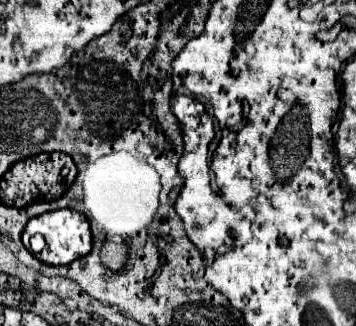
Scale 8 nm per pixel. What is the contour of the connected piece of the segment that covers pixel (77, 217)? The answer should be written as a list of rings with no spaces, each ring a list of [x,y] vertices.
[[[70,208],[52,210],[52,212],[46,212],[46,214],[32,218],[22,232],[22,242],[26,244],[26,248],[28,248],[30,236],[36,234],[36,232],[44,234],[44,238],[46,238],[46,248],[40,254],[36,254],[36,258],[46,262],[46,264],[52,264],[52,266],[70,264],[70,262],[86,256],[92,248],[92,234],[90,234],[90,224],[88,224],[86,216],[76,212],[76,210],[70,210]]]

